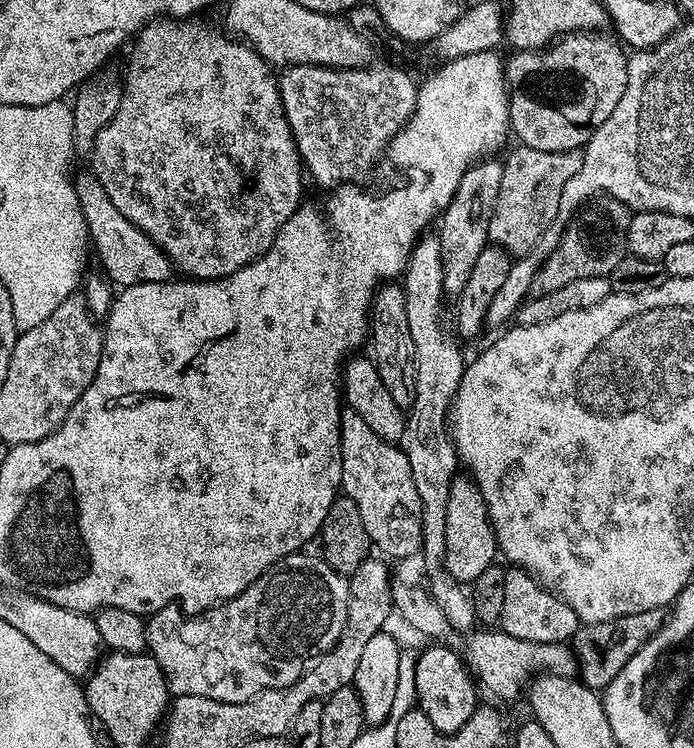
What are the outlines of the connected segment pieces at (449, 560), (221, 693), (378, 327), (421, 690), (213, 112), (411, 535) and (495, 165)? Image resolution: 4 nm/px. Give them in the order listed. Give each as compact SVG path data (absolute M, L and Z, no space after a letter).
M467 474L457 475L450 486L450 502L448 503L448 545L444 555L444 569L455 580L471 582L482 574L497 559L496 535L486 510L486 502L482 498L482 490L478 490L476 481Z
M301 550L292 556L284 556L270 570L263 572L242 594L230 598L224 604L218 604L215 608L208 609L207 612L189 615L189 620L184 620L181 624L176 624L176 608L169 606L153 612L147 617L144 629L144 638L147 651L158 662L162 674L168 683L169 693L173 697L178 696L201 696L202 698L214 698L218 702L246 702L254 698L254 694L265 692L271 688L285 688L290 686L296 679L303 676L306 662L321 656L323 652L328 652L338 642L342 630L346 626L346 610L348 609L348 582L340 573L335 572L319 555L307 556L307 551Z
M384 282L376 289L372 298L372 311L370 313L370 345L372 344L371 359L376 362L376 369L382 382L386 382L386 390L394 397L394 402L402 409L409 409L414 402L414 378L416 377L416 347L410 339L410 325L406 319L406 298L403 287L396 282Z
M440 642L433 643L433 648L422 651L416 658L416 673L414 686L416 687L416 703L422 714L430 718L431 724L439 732L457 732L470 722L470 714L474 714L478 707L476 692L478 684L465 657L460 656L452 648L443 648Z
M157 18L144 25L140 29L138 35L135 37L134 45L136 49L132 52L132 61L128 64L128 73L125 74L124 80L122 79L122 91L120 93L120 105L118 106L118 114L114 114L114 118L110 118L110 122L98 134L98 138L94 142L90 159L91 171L102 182L102 186L106 190L106 194L110 194L110 202L114 202L114 206L118 206L121 214L126 214L126 218L130 222L134 222L134 226L138 226L138 230L142 230L154 241L163 247L164 251L168 253L169 257L177 258L180 256L180 264L178 260L178 268L180 268L185 277L195 278L197 280L222 280L225 276L233 276L236 271L242 266L249 264L251 260L257 260L259 256L268 250L268 247L274 242L274 238L280 233L281 226L296 213L300 200L300 172L302 176L302 161L299 153L296 151L295 139L292 137L291 128L288 125L287 118L284 116L283 103L280 101L280 85L277 77L272 72L273 69L265 60L253 50L250 45L241 42L236 38L229 38L223 31L211 32L208 28L199 28L196 24L188 24L192 22L185 22L180 18Z
M345 407L340 414L340 449L342 450L342 478L340 487L343 495L352 499L354 506L358 506L358 514L362 517L362 526L366 526L371 547L376 548L385 557L412 556L421 551L424 543L422 530L422 502L418 498L418 486L414 486L414 478L410 470L410 462L406 458L403 447L384 440L353 408Z
M496 158L479 160L477 164L470 166L470 170L462 174L458 188L454 190L450 202L439 217L438 235L442 250L442 286L445 297L455 298L462 294L462 286L466 286L471 272L474 271L478 254L489 247L490 218L498 198L498 186L502 186L503 169L503 163Z

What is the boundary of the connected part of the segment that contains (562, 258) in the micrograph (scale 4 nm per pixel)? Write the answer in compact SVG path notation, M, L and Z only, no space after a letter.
M603 195L587 201L572 221L564 225L564 233L560 235L555 250L541 262L528 287L529 297L542 298L546 294L554 294L554 290L562 290L562 286L570 286L570 282L578 282L578 278L608 277L628 252L631 221L630 209L613 196Z

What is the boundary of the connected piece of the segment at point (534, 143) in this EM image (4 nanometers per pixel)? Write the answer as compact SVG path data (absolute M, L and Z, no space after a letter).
M570 32L543 48L513 51L513 56L504 60L504 80L508 83L508 122L515 139L517 136L523 147L551 152L583 149L594 130L598 130L598 126L614 114L614 106L618 106L622 90L626 90L628 56L611 35L600 35L604 34Z

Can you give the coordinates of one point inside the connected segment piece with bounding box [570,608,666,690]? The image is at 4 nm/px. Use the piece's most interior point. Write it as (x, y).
(601, 649)

